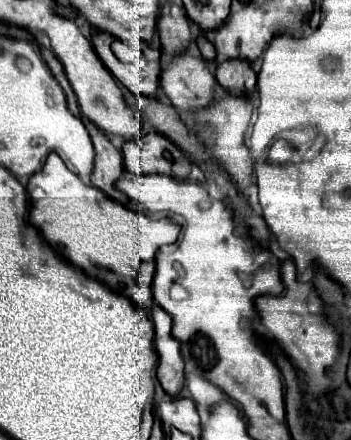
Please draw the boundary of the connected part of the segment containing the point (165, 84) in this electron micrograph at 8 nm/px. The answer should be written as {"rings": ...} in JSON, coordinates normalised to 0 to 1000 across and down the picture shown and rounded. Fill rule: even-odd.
{"rings":[[[536,107],[524,120],[473,139],[456,166],[456,202],[501,248],[547,252],[598,234],[610,170],[570,116]]]}

